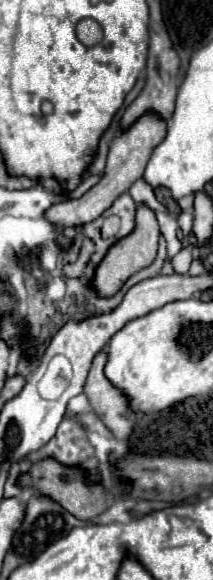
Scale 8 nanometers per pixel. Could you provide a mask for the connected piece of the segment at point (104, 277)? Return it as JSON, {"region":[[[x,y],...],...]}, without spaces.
{"region":[[[138,206],[134,232],[128,234],[126,238],[122,238],[120,242],[116,242],[116,244],[108,250],[106,258],[102,260],[102,264],[100,264],[98,270],[96,270],[94,286],[96,286],[98,296],[114,296],[132,274],[136,274],[138,270],[150,266],[150,264],[154,262],[154,258],[156,258],[158,238],[160,238],[160,230],[158,230],[158,222],[156,222],[154,212],[152,212],[148,206]]]}

